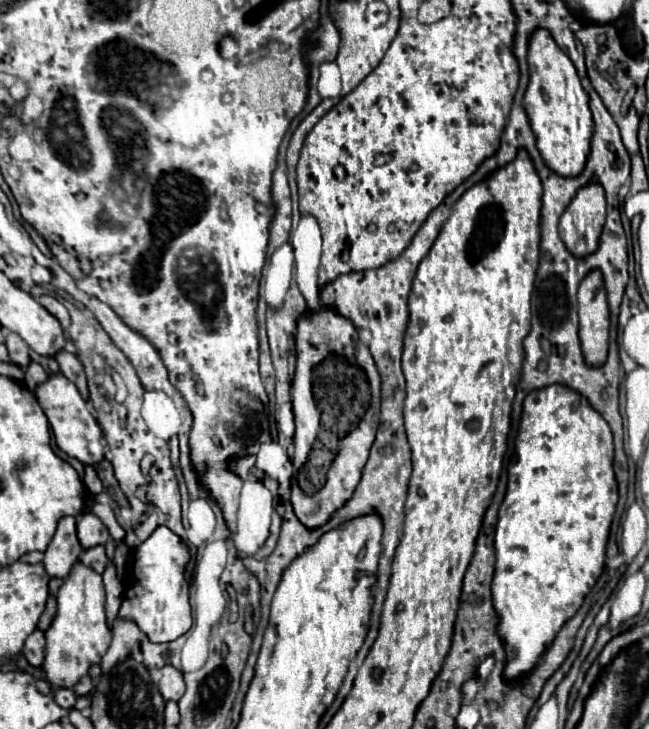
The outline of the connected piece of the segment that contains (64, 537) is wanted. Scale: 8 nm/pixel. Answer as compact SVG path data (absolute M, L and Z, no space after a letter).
M66 516L60 518L56 534L50 540L50 546L44 552L44 568L50 576L66 578L72 570L72 564L78 560L82 546L76 538L76 518Z

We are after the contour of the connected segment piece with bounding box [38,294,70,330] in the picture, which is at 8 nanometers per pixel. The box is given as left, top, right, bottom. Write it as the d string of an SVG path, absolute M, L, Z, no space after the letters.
M48 294L40 296L38 302L40 302L50 314L54 314L54 318L58 318L58 322L62 324L64 330L68 330L68 326L70 326L70 314L68 314L68 310L64 308L62 302L58 302L54 296L48 296Z

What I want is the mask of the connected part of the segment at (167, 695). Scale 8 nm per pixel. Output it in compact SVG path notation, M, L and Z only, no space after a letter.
M164 666L162 668L162 678L158 682L160 694L164 696L164 700L174 700L178 702L184 694L184 678L182 672L176 670L174 666Z

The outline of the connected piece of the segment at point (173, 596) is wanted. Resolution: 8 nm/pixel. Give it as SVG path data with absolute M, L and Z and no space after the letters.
M166 526L154 530L154 534L134 550L134 564L130 582L126 584L126 596L120 608L120 618L134 620L152 642L170 642L186 634L192 626L192 608L188 602L188 582L184 568L190 560L186 544L170 532Z

